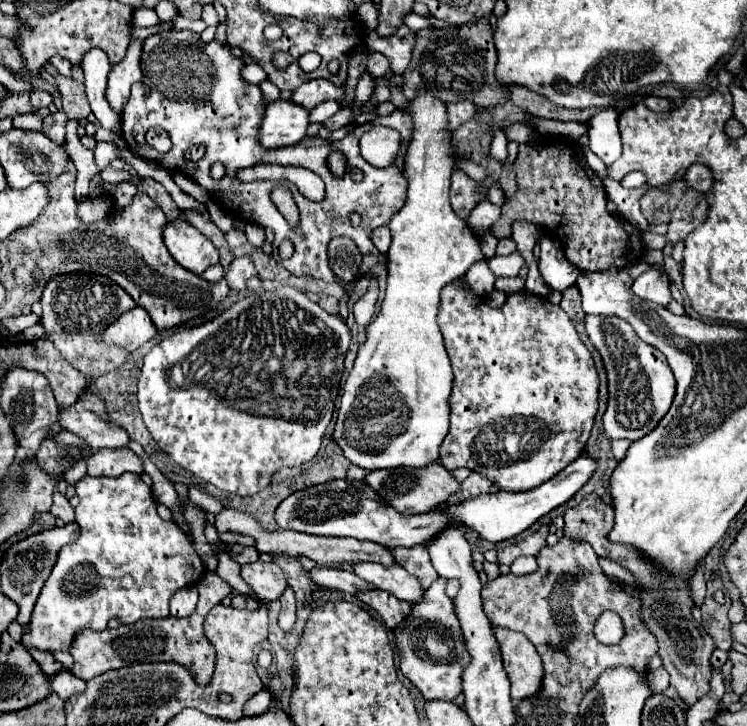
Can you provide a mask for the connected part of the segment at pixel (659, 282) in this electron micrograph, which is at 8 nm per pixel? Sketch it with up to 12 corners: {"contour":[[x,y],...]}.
{"contour":[[663,266],[633,282],[631,290],[645,302],[667,306],[671,300],[669,276]]}

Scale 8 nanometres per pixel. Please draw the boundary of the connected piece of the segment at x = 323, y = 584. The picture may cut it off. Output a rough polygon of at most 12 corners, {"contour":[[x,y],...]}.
{"contour":[[315,566],[309,578],[327,590],[357,594],[373,586],[349,570]]}

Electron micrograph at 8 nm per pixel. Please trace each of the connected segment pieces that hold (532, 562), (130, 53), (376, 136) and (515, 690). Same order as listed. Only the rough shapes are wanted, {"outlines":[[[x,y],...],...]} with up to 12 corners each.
{"outlines":[[[521,556],[511,564],[513,574],[537,570],[533,556]],[[141,40],[109,72],[105,98],[123,112],[131,86],[141,80]],[[373,126],[359,142],[371,166],[391,166],[401,134]],[[493,626],[511,698],[541,688],[543,666],[525,634]]]}

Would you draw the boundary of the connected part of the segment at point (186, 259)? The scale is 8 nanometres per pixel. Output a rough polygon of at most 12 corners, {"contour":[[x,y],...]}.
{"contour":[[183,218],[163,226],[169,254],[187,270],[219,260],[217,248]]}

